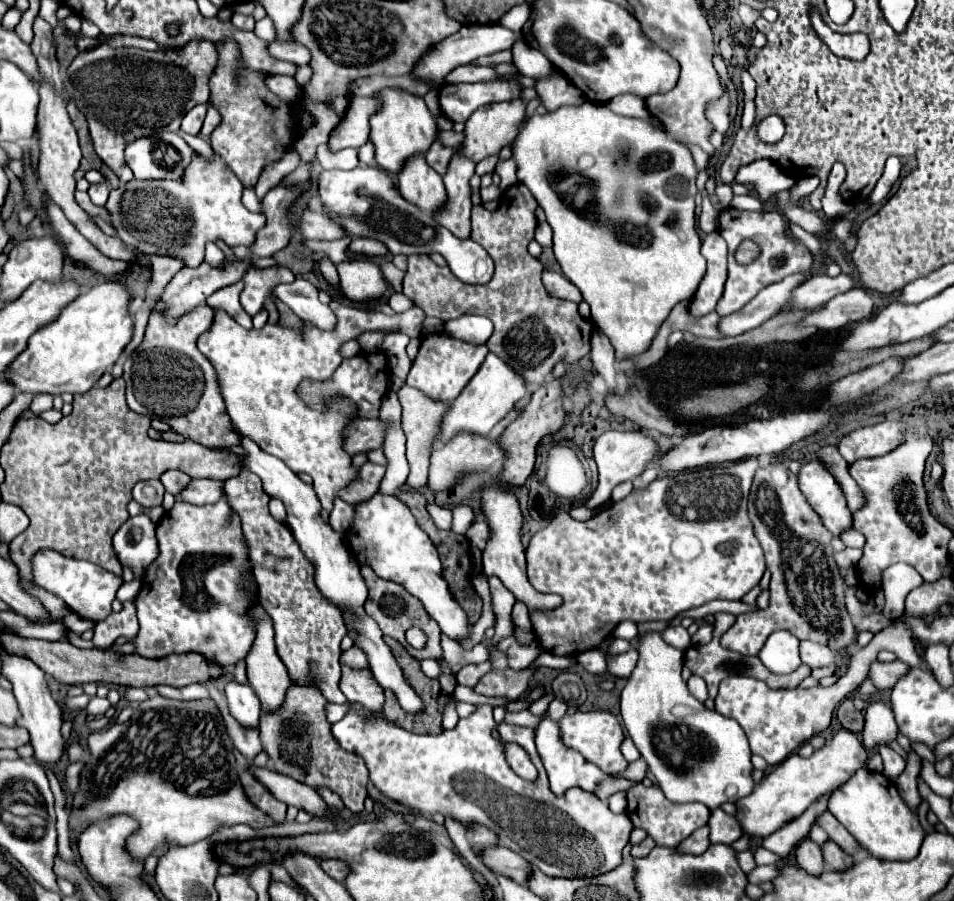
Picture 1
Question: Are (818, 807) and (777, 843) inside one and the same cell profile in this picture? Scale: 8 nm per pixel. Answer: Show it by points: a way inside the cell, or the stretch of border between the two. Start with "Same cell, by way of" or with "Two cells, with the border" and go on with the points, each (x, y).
Same cell, by way of (801, 829)

